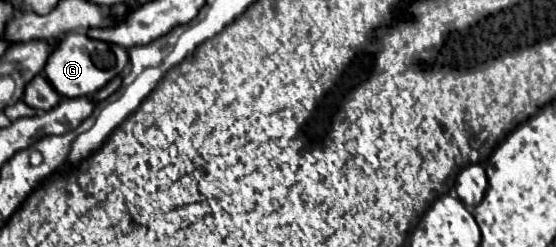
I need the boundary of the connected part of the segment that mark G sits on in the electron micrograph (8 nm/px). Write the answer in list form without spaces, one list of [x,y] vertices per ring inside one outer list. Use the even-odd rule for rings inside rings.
[[[64,33],[54,41],[54,49],[44,65],[44,75],[50,85],[66,99],[88,97],[102,89],[110,79],[120,75],[128,63],[128,55],[120,45],[98,41],[86,33]]]

